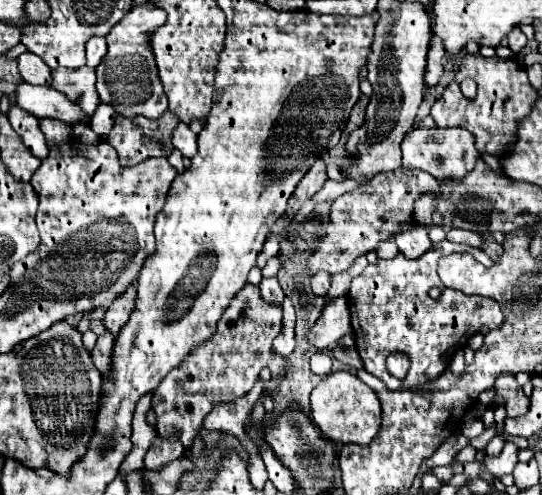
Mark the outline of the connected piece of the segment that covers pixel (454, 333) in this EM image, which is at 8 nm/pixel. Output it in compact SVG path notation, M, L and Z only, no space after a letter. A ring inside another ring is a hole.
M444 241L444 247L434 245L422 257L412 261L402 257L402 253L398 253L394 259L378 259L374 265L368 265L362 275L352 279L348 307L352 313L356 349L364 361L364 369L382 379L388 389L400 389L402 385L414 387L424 385L426 381L434 381L434 377L440 377L442 371L448 369L454 353L462 349L472 335L480 333L484 325L500 329L504 321L504 313L494 299L466 295L442 285L436 273L436 263L442 255L450 253L470 253L482 265L492 265L492 259L482 249ZM432 287L442 291L438 299L428 295ZM408 337L412 337L410 343ZM392 351L404 351L410 355L410 371L404 379L396 379L384 369L386 355Z

